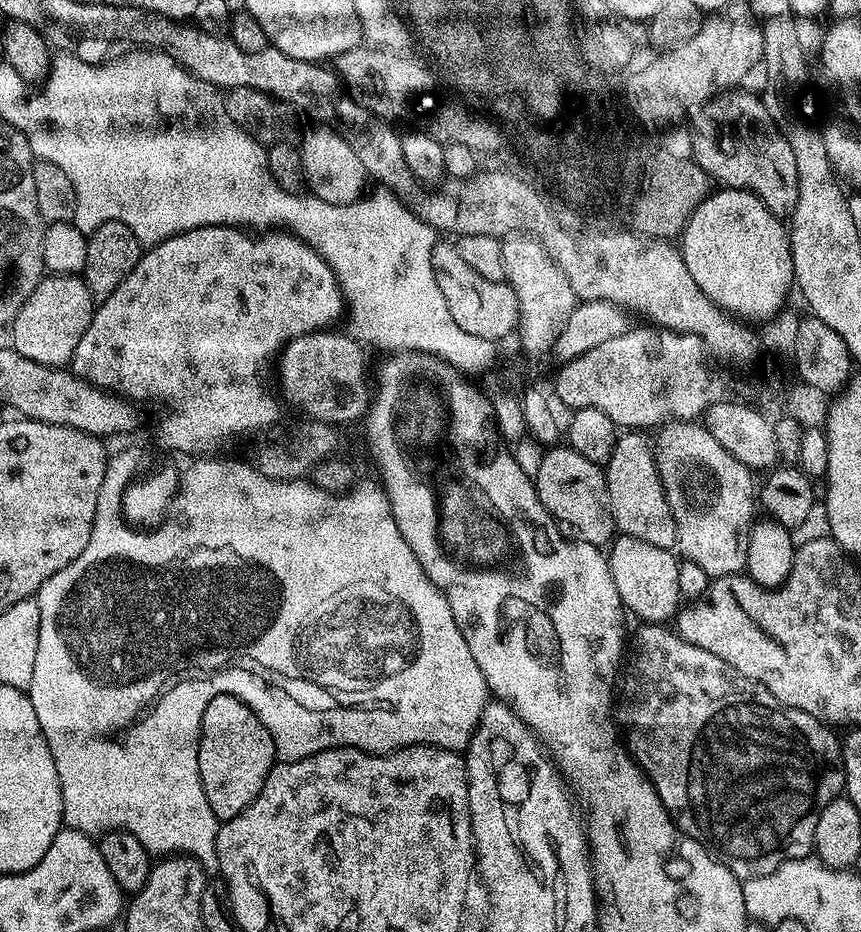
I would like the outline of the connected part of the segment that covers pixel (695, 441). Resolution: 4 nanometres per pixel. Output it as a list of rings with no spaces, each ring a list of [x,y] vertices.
[[[676,422],[665,427],[664,442],[656,448],[656,467],[660,471],[660,481],[664,486],[666,500],[676,523],[676,548],[679,555],[692,560],[710,578],[717,576],[735,576],[746,569],[748,539],[752,533],[754,515],[753,473],[742,463],[735,460],[726,449],[708,433],[704,426],[696,422]]]

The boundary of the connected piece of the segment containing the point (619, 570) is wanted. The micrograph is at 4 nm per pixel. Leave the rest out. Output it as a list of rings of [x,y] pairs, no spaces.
[[[617,535],[606,555],[614,586],[618,586],[618,598],[631,615],[633,612],[649,624],[664,624],[675,617],[682,604],[678,586],[680,560],[669,549],[650,546],[650,542],[642,542],[642,538]]]

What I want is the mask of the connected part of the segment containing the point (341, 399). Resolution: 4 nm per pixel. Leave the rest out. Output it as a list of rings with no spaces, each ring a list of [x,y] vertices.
[[[321,330],[291,340],[282,350],[278,368],[280,364],[285,401],[288,399],[294,407],[301,408],[313,421],[341,426],[367,417],[374,404],[374,388],[368,385],[369,349],[355,335],[343,336],[336,331]]]

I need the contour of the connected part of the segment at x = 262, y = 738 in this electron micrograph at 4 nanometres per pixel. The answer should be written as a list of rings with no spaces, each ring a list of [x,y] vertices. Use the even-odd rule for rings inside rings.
[[[216,696],[208,703],[200,723],[198,770],[206,790],[206,802],[223,822],[242,814],[258,798],[273,764],[277,763],[274,738],[262,726],[256,709],[236,696]]]

